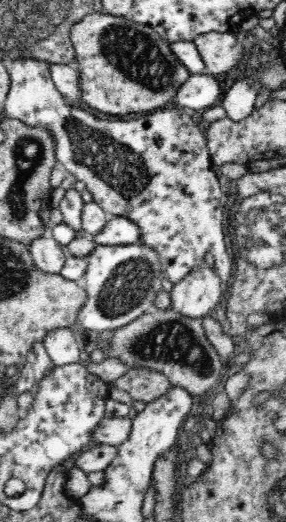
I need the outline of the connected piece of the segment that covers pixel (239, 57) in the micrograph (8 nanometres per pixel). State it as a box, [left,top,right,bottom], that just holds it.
[192,32,249,75]

